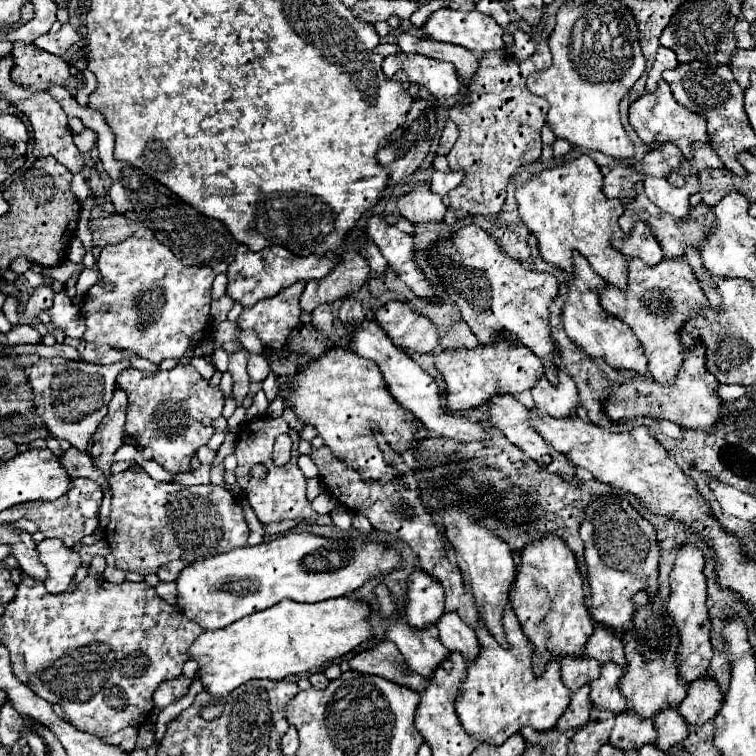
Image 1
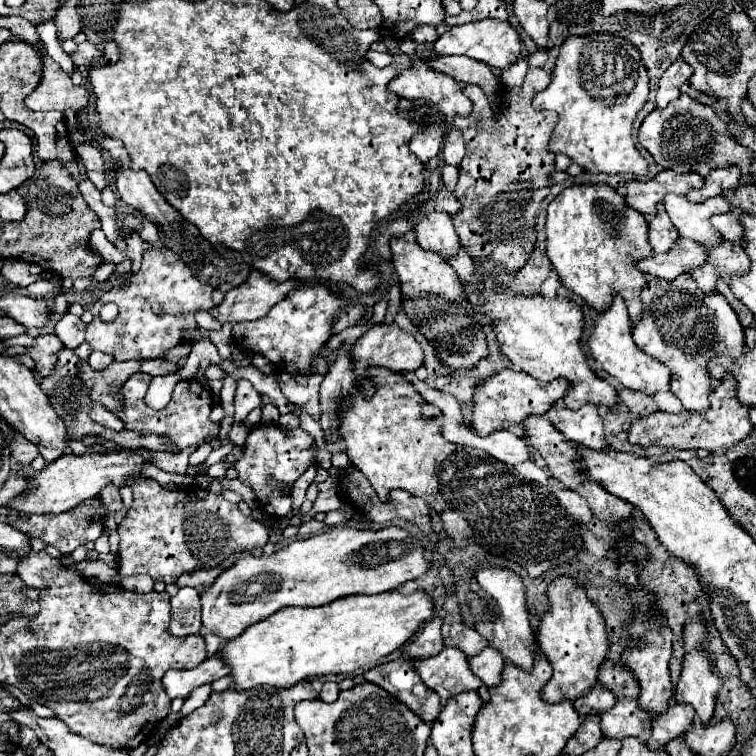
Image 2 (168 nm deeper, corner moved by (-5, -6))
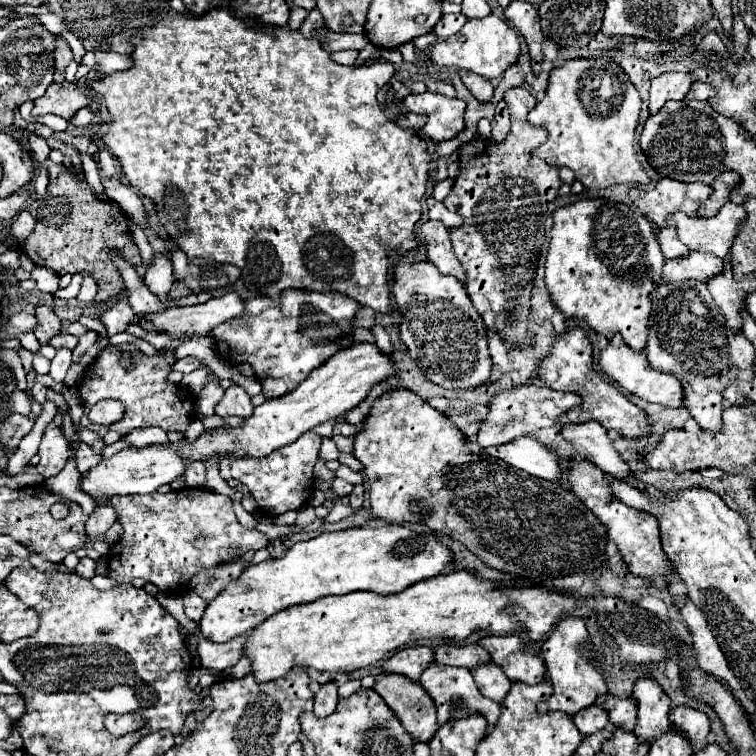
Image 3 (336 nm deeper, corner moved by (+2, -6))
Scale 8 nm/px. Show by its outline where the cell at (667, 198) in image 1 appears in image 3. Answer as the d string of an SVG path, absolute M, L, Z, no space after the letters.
M728 201L724 209L716 217L688 217L686 213L676 213L672 219L676 221L678 237L692 251L712 253L716 257L728 257L734 237L738 235L738 227L746 217L746 209Z

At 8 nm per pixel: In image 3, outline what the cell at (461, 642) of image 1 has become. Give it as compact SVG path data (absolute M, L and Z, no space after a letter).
M496 663L480 665L480 669L472 669L472 675L480 693L496 703L502 703L512 687L512 681L504 675L504 671Z

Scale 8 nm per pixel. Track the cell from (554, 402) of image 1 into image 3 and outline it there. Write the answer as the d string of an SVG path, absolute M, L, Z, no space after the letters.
M588 421L584 425L566 425L562 429L562 435L566 441L574 445L574 449L592 461L596 467L600 467L604 473L612 475L614 479L628 481L634 487L644 487L644 483L632 479L630 467L622 461L618 451L612 445L612 439L608 437L606 429L600 423Z

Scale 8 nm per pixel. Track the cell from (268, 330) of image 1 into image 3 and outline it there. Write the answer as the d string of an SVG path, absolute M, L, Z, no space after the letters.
M284 291L280 303L254 295L244 299L240 317L214 327L210 335L218 345L220 357L230 365L250 363L262 383L264 397L274 399L296 389L312 369L328 361L340 349L356 343L352 339L352 319L358 309L360 305L354 299L338 293Z

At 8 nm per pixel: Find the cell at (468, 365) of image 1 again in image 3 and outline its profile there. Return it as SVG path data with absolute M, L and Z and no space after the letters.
M522 385L510 391L502 391L496 397L492 397L488 419L480 423L476 441L480 447L492 447L492 445L496 447L496 445L510 443L524 435L534 435L538 429L556 425L560 415L564 415L572 407L578 407L580 403L582 403L580 395L552 391L550 387L544 387L544 385Z

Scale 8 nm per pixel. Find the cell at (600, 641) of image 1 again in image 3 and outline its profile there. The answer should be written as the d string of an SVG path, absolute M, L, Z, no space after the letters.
M604 695L596 699L596 705L608 711L608 719L616 729L634 731L636 727L636 703L632 699L618 699L614 695Z

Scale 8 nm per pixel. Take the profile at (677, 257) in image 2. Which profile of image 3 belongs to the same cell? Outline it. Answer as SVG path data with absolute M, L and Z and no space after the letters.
M690 253L682 259L672 259L664 263L662 277L666 283L684 281L684 279L696 279L696 281L708 281L724 271L724 259L708 253Z

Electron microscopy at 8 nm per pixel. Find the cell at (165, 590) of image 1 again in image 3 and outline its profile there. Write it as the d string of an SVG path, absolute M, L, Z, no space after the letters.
M188 593L184 597L184 609L186 609L186 615L192 619L192 621L200 621L202 615L204 615L204 609L206 609L206 601L202 597L198 597L196 593Z

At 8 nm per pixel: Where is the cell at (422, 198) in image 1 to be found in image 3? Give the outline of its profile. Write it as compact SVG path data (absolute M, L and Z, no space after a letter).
M426 221L420 225L418 239L422 241L428 259L438 267L440 273L456 277L460 283L466 283L466 271L458 257L452 251L450 233L440 221Z

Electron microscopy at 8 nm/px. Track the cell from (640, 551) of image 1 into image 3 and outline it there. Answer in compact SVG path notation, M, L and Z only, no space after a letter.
M640 679L634 687L634 697L638 703L638 725L634 729L638 741L652 743L672 729L668 721L670 697L654 679Z

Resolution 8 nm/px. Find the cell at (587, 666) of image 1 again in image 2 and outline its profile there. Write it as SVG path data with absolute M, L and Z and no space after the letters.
M603 685L591 687L585 695L577 697L577 699L573 701L573 705L575 705L575 709L577 709L577 713L579 713L581 717L583 717L585 713L589 713L589 711L601 713L601 709L611 709L611 703L615 703L615 695L613 695L609 689L605 689Z

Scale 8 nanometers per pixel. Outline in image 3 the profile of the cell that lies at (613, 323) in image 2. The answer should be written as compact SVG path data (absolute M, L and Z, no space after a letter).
M616 335L608 347L600 353L600 369L610 375L624 391L628 391L630 395L636 395L644 401L650 403L658 403L658 405L666 405L666 407L682 407L684 405L684 393L682 393L682 385L676 377L668 375L668 373L660 373L656 371L644 353L636 353L632 349L628 349L628 345L624 343L624 339L620 335Z

